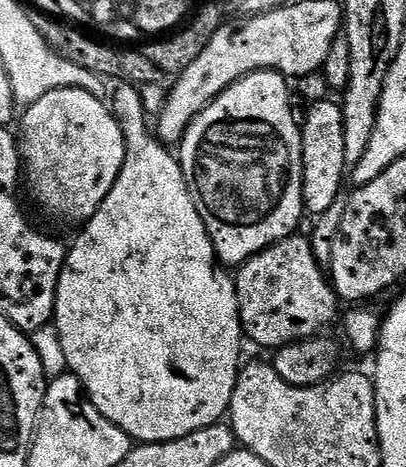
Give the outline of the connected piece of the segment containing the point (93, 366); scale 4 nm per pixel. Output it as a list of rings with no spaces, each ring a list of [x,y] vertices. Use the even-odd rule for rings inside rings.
[[[118,85],[113,88],[112,110],[114,120],[120,125],[126,142],[124,165],[108,193],[108,197],[98,206],[98,212],[87,219],[78,240],[66,252],[66,263],[58,278],[58,292],[52,324],[59,331],[60,344],[67,357],[69,374],[75,375],[82,382],[82,390],[86,392],[92,406],[112,425],[124,429],[131,440],[143,443],[167,443],[173,439],[184,437],[188,433],[196,433],[205,427],[219,422],[229,412],[232,393],[236,389],[236,381],[242,359],[242,343],[244,332],[242,318],[238,316],[238,288],[229,270],[223,269],[214,253],[214,246],[208,237],[208,229],[204,221],[200,221],[200,213],[196,213],[196,205],[190,196],[182,165],[177,154],[174,155],[169,146],[158,138],[152,130],[151,120],[144,109],[142,92],[134,85]]]

